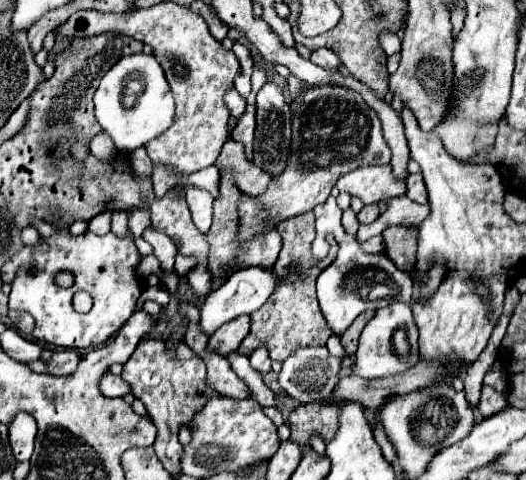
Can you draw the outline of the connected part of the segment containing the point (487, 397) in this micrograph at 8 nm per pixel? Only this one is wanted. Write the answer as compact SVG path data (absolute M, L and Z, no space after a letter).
M482 387L482 397L478 403L478 411L482 413L482 417L492 417L492 413L500 413L500 409L508 407L508 401L504 395L500 395L498 391L494 391L492 387Z

